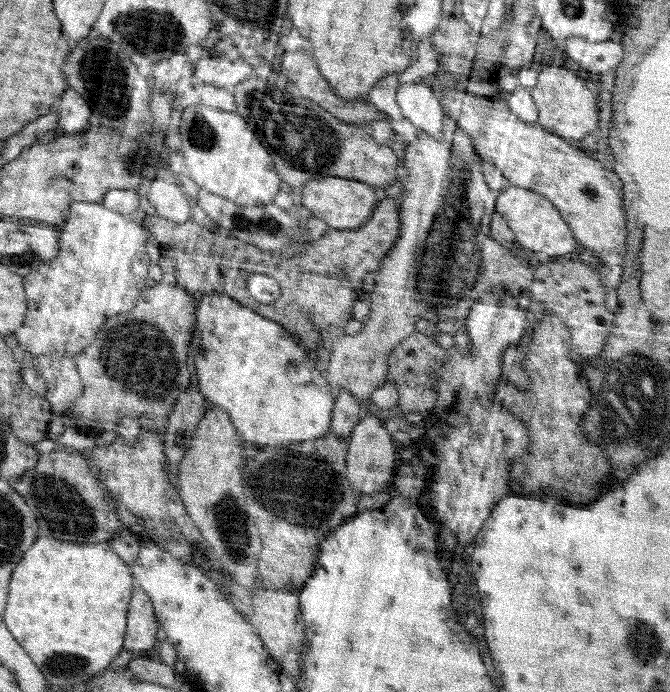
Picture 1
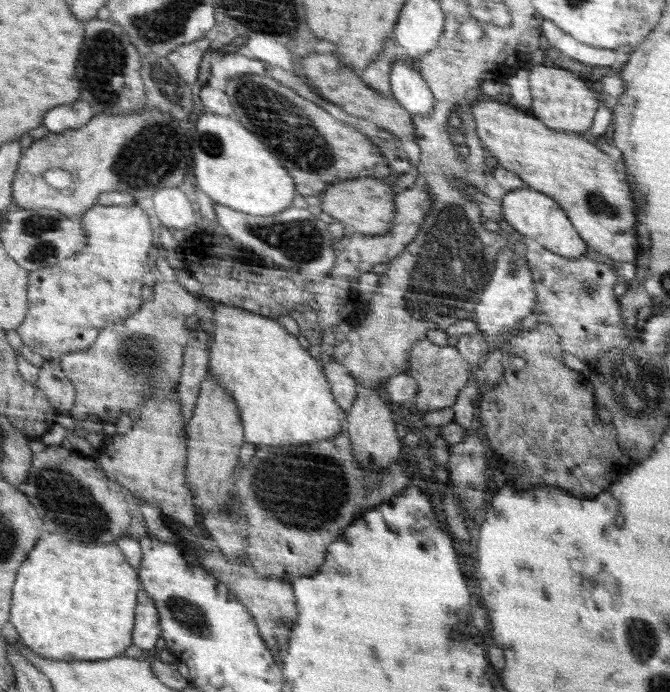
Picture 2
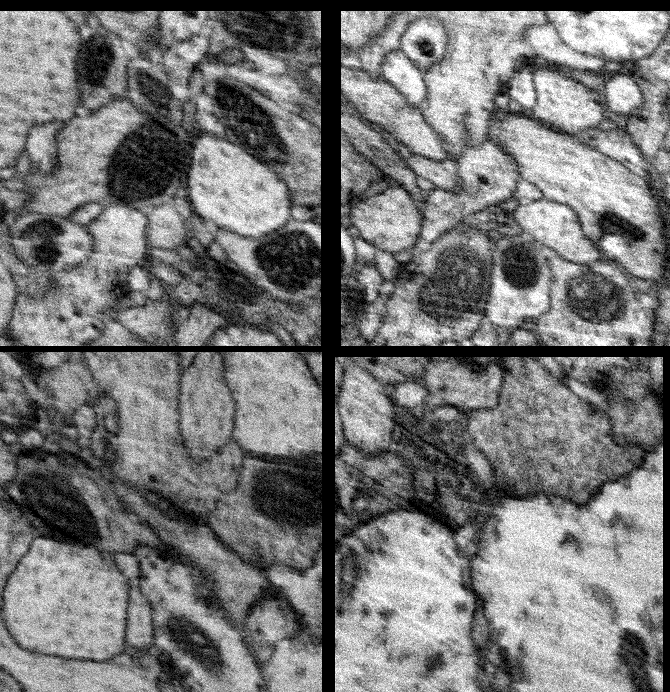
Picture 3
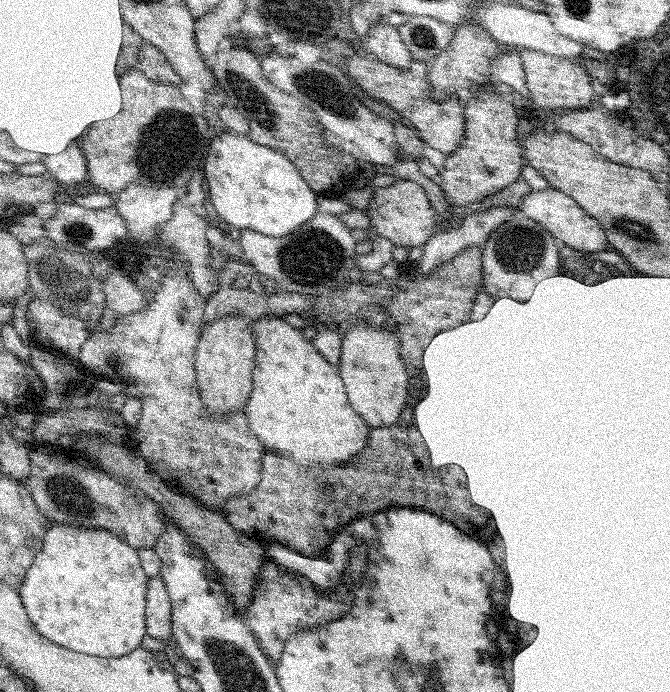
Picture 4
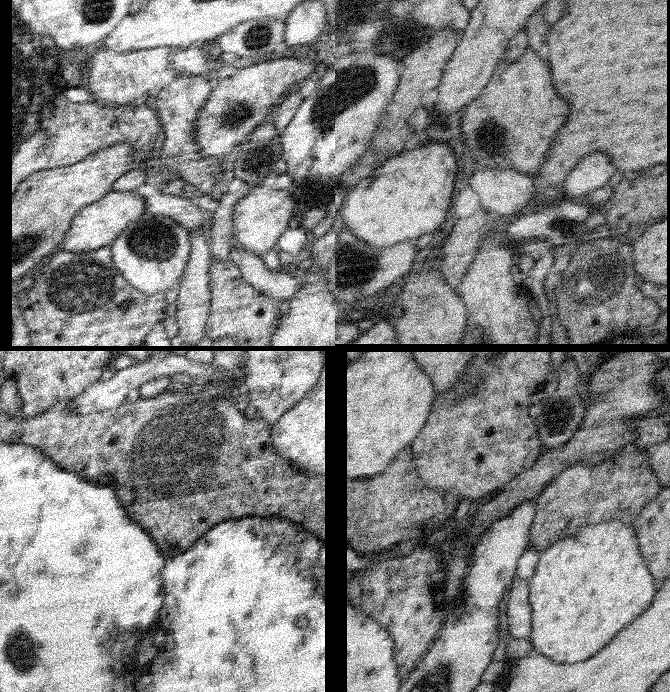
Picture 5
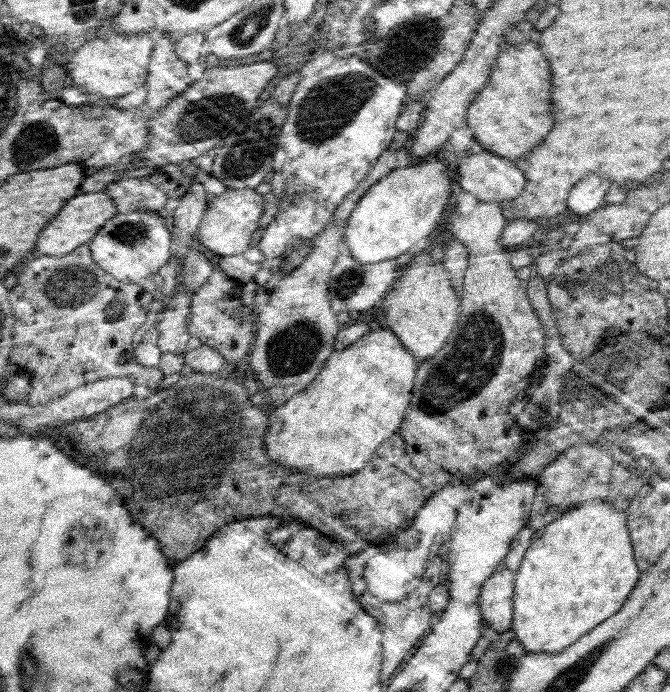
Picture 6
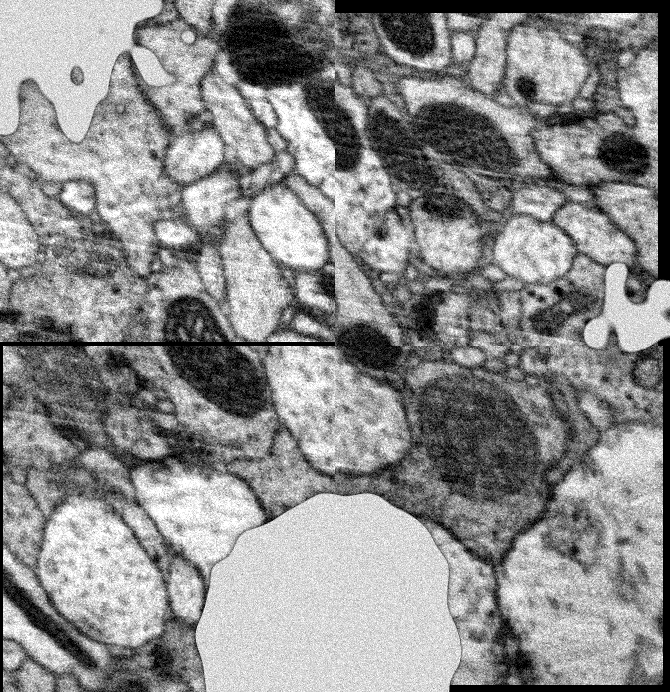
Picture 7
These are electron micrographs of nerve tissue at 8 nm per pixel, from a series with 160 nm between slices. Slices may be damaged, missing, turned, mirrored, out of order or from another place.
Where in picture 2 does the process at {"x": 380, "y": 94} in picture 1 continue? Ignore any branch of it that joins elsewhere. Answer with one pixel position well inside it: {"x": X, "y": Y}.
{"x": 377, "y": 76}

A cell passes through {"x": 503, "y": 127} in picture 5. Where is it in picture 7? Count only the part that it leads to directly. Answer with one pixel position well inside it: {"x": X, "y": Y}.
{"x": 172, "y": 60}

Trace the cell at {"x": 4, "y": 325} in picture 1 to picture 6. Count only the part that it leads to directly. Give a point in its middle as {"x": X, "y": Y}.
{"x": 660, "y": 246}

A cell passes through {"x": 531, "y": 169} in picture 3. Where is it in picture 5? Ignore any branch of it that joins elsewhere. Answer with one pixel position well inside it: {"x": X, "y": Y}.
{"x": 33, "y": 222}

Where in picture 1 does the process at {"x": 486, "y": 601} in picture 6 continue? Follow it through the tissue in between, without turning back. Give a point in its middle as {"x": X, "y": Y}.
{"x": 143, "y": 627}

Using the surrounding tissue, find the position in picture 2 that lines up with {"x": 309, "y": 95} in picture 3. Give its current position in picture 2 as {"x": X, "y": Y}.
{"x": 324, "y": 84}

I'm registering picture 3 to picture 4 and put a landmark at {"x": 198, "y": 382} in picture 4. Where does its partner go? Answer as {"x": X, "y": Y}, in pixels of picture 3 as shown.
{"x": 185, "y": 388}

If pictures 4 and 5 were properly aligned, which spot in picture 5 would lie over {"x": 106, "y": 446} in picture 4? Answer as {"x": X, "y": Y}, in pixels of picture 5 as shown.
{"x": 574, "y": 451}

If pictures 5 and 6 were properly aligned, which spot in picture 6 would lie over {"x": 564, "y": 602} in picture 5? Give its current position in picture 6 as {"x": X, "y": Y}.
{"x": 553, "y": 597}

